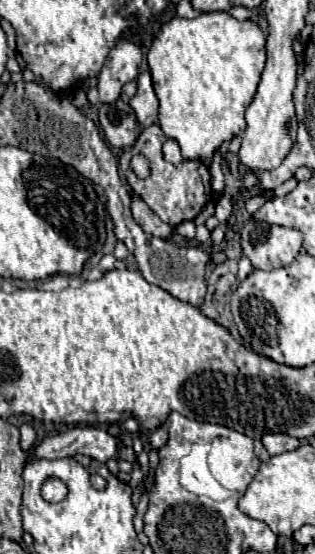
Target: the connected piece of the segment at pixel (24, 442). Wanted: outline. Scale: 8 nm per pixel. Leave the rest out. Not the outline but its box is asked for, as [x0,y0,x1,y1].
[19,425,35,451]

